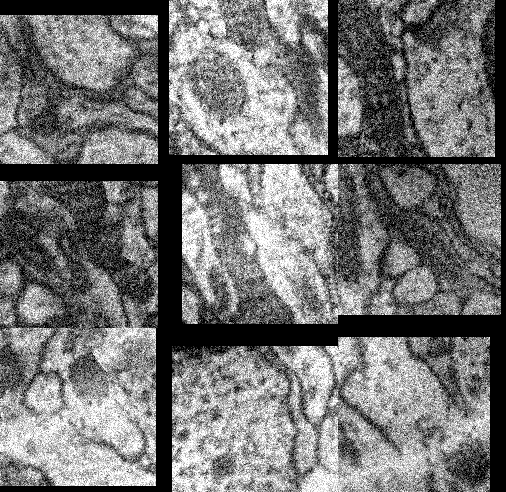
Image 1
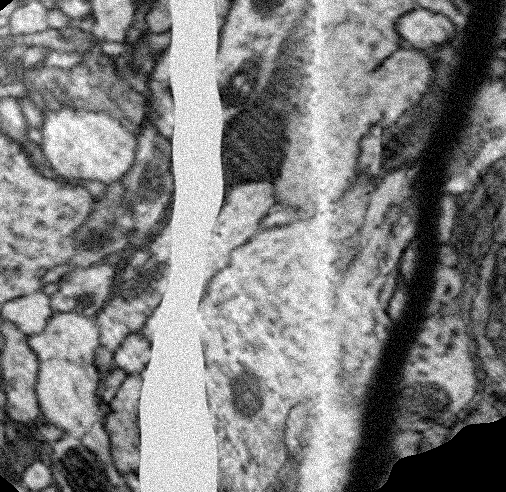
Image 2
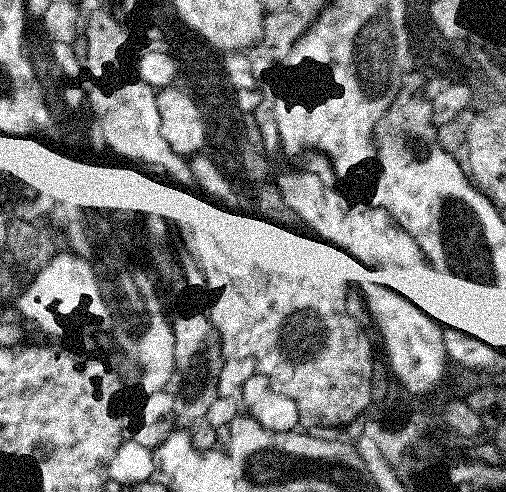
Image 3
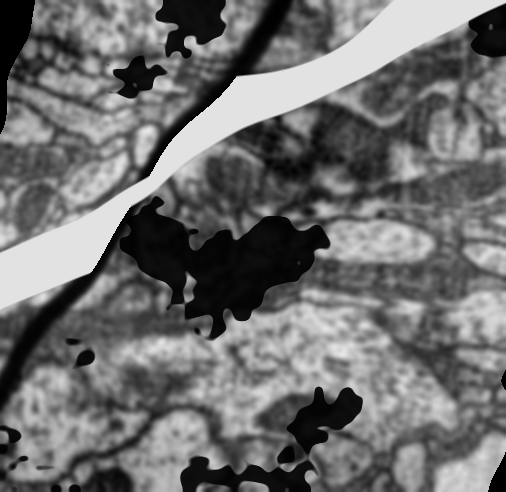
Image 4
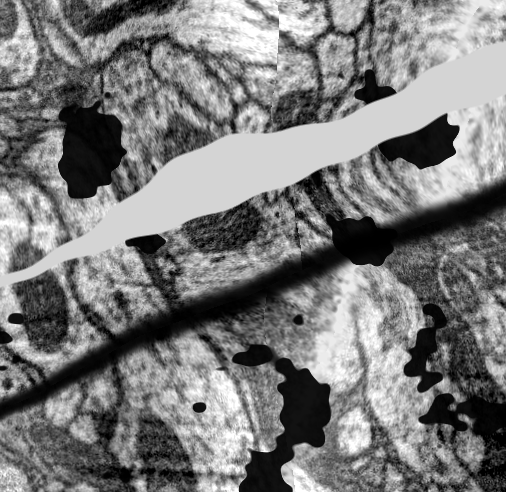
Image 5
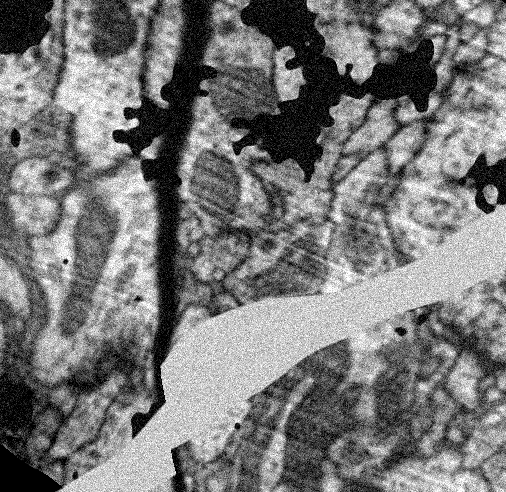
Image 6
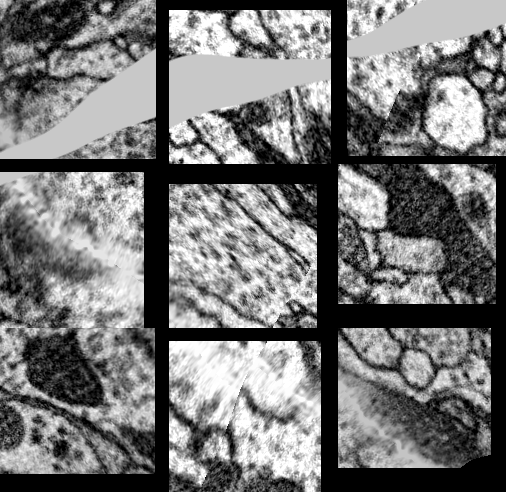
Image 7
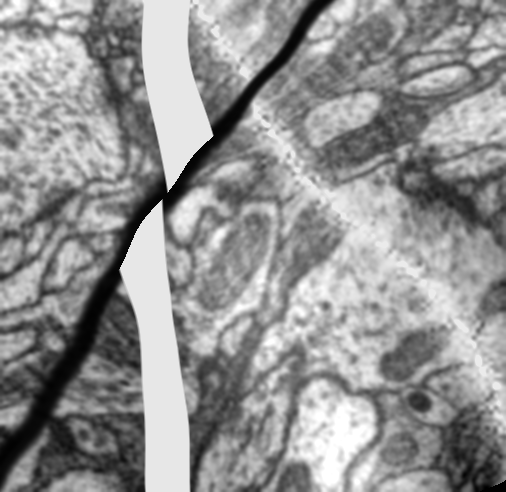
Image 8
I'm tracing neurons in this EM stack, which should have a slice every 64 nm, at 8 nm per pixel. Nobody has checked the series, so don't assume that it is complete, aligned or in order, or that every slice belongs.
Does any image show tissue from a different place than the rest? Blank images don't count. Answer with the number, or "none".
none

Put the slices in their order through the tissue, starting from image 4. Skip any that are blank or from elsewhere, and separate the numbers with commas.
4, 8, 6, 1, 5, 3, 2, 7

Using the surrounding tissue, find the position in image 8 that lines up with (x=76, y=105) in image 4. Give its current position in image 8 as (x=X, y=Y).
(x=25, y=310)

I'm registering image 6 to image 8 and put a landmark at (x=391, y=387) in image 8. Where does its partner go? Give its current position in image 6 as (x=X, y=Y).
(x=86, y=172)

